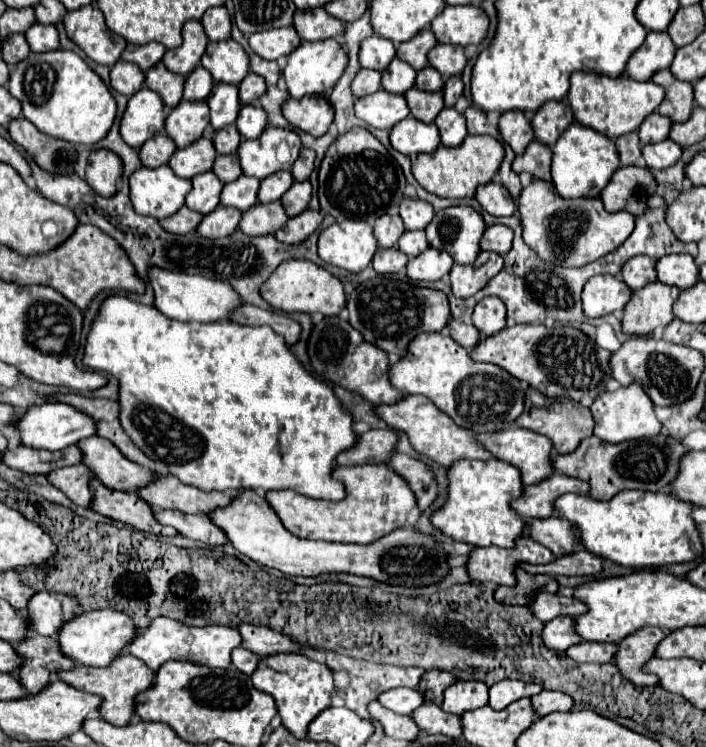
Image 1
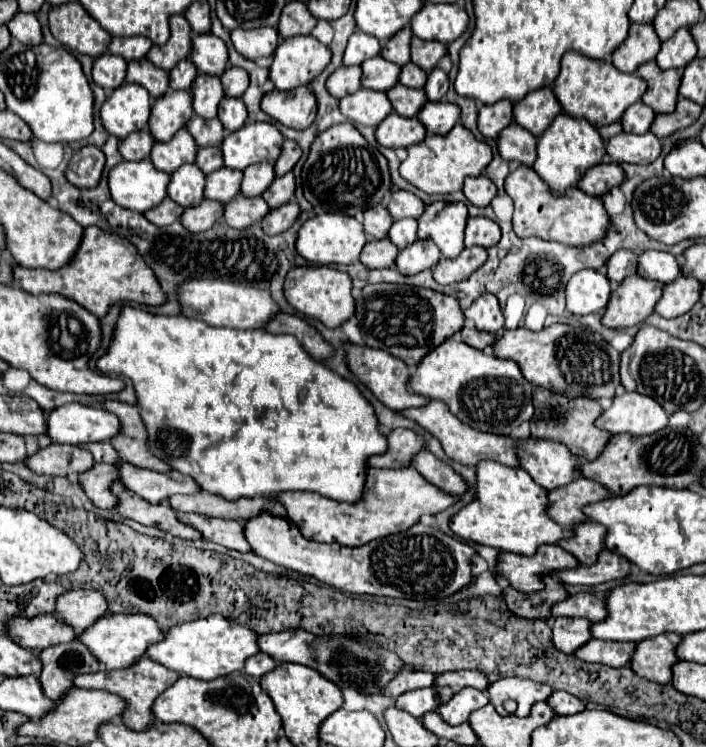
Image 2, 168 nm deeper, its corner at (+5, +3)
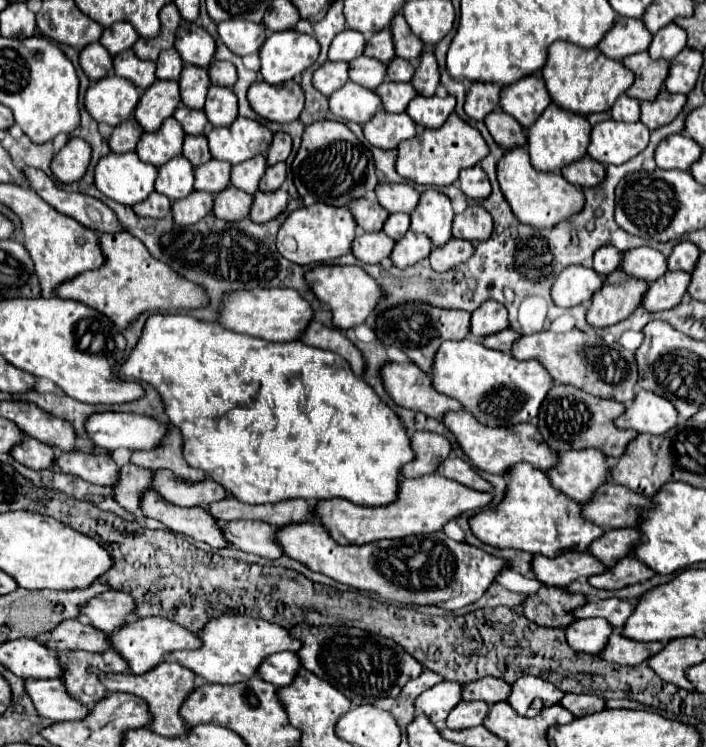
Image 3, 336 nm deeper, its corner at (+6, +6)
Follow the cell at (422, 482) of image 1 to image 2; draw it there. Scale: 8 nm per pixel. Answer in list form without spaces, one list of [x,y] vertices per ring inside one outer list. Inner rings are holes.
[[[420,450],[418,454],[414,454],[412,466],[420,472],[422,478],[426,478],[430,484],[434,484],[436,488],[440,488],[450,496],[462,496],[466,490],[464,480],[448,464],[440,462],[434,454],[426,450]]]

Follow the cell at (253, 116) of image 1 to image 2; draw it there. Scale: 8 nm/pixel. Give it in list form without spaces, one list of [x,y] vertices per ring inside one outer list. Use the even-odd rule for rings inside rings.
[[[224,98],[222,104],[220,104],[218,118],[220,118],[220,122],[224,124],[224,128],[228,132],[236,132],[248,120],[246,104],[242,102],[242,98]]]

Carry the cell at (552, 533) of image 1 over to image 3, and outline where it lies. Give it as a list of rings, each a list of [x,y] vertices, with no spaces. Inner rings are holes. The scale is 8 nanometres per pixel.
[[[611,529],[603,537],[591,543],[589,553],[595,555],[605,567],[617,565],[623,557],[631,555],[635,545],[641,541],[641,533],[637,529]]]

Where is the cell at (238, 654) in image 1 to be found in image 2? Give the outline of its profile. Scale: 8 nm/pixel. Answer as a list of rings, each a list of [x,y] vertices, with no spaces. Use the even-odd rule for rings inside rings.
[[[258,652],[256,656],[250,656],[250,658],[246,660],[246,664],[244,664],[244,672],[248,672],[250,676],[260,678],[262,674],[270,672],[274,666],[276,666],[276,662],[274,662],[270,656]]]

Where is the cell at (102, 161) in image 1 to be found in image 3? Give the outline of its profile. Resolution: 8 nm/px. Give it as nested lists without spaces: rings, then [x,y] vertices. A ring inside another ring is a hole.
[[[71,137],[71,141],[67,141],[67,145],[53,157],[51,171],[57,181],[73,183],[85,175],[89,161],[91,145],[79,137]]]

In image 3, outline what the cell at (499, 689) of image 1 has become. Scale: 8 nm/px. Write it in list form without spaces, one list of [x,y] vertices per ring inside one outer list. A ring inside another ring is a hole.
[[[525,675],[521,679],[517,679],[511,685],[511,695],[509,695],[509,703],[513,705],[513,709],[517,713],[521,713],[523,717],[533,717],[537,715],[535,709],[531,709],[531,703],[535,699],[541,699],[543,705],[551,707],[557,705],[563,699],[563,691],[557,689],[553,683],[541,679],[541,677],[533,677],[533,675]]]

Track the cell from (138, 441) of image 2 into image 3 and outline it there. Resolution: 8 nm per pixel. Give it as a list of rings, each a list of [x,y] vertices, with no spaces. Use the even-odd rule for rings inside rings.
[[[169,425],[169,433],[165,441],[151,451],[135,451],[131,455],[131,463],[145,467],[145,469],[169,469],[175,473],[175,477],[185,479],[185,481],[203,481],[207,475],[201,469],[189,467],[189,463],[183,457],[183,437],[181,433]]]

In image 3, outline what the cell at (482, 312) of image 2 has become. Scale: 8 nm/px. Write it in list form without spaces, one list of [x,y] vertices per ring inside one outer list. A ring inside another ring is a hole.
[[[485,301],[477,311],[471,315],[471,333],[477,339],[483,339],[491,333],[499,333],[509,327],[507,309],[497,301]]]

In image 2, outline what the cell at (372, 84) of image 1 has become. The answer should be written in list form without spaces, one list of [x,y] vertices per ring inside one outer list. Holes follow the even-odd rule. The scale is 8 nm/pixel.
[[[342,66],[326,80],[328,92],[336,98],[344,98],[362,88],[362,68],[360,66]]]

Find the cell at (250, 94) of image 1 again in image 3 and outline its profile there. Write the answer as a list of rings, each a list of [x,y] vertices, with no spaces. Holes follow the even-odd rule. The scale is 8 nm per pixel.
[[[213,61],[207,69],[209,79],[213,85],[223,85],[223,87],[233,87],[233,81],[237,81],[237,69],[229,61]]]

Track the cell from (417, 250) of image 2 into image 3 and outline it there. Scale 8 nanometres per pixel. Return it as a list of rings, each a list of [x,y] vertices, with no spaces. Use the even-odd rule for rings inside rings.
[[[411,229],[405,233],[403,239],[399,239],[391,251],[391,261],[395,267],[409,267],[421,259],[425,259],[431,253],[431,241],[423,233],[413,233]]]

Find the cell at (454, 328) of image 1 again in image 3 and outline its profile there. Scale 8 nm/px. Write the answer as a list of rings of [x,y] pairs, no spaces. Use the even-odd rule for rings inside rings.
[[[505,329],[505,331],[501,331],[501,333],[495,333],[495,335],[485,337],[483,345],[489,347],[489,349],[497,349],[497,351],[505,351],[505,353],[507,353],[507,351],[511,351],[513,343],[515,343],[519,337],[521,337],[521,335],[519,335],[517,331]]]

